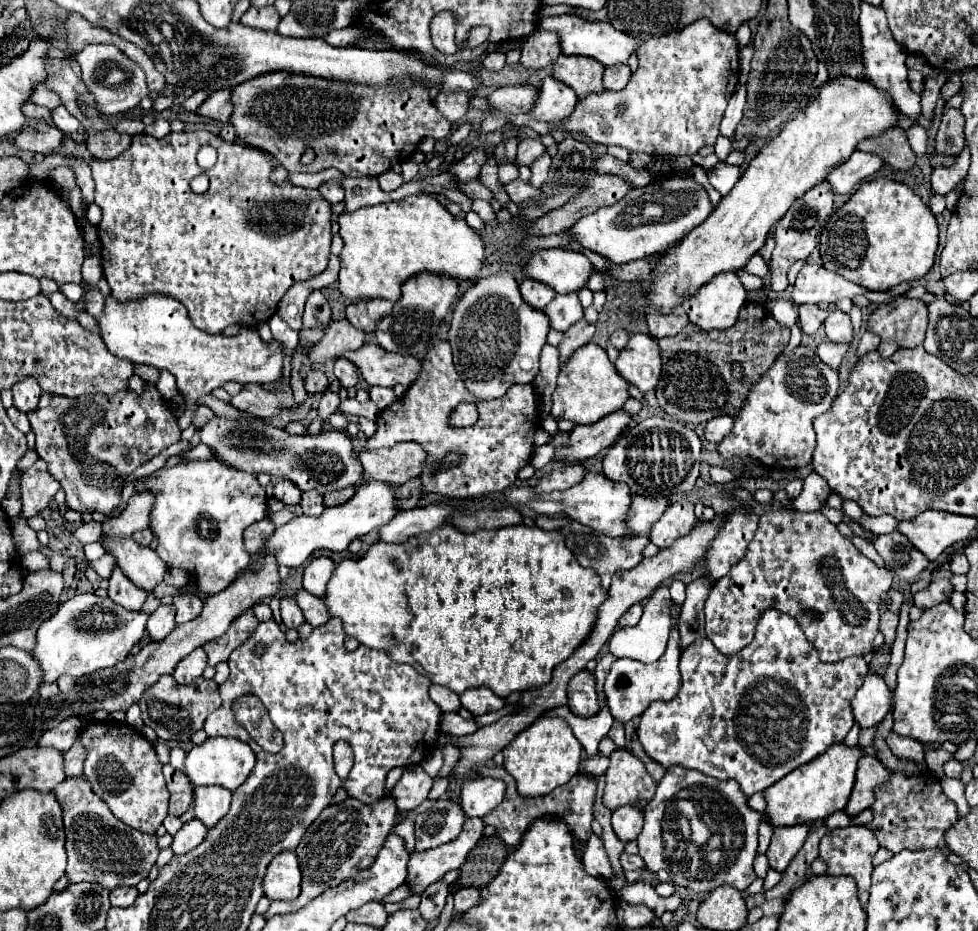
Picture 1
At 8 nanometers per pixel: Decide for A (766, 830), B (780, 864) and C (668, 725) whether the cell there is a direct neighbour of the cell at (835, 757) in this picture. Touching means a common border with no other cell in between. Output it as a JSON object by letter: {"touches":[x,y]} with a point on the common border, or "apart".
{"A":{"touches":[768,821]},"B":{"touches":[792,824]},"C":{"touches":[803,764]}}

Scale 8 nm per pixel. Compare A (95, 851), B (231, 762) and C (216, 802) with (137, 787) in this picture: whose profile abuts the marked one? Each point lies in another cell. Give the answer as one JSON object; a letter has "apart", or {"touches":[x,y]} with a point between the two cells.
{"A":{"touches":[111,811]},"B":"apart","C":"apart"}

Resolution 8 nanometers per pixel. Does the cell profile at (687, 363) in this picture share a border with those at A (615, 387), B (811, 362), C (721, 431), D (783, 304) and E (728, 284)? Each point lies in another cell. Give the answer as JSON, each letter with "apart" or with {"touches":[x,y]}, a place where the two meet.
{"A":"apart","B":{"touches":[753,386]},"C":{"touches":[720,416]},"D":{"touches":[777,321]},"E":{"touches":[719,329]}}

